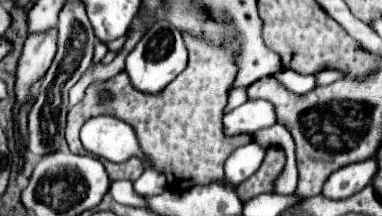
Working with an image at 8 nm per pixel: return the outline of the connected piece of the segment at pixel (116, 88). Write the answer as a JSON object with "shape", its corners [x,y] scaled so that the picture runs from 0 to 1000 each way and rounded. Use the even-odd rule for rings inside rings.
{"shape":[[[479,162],[495,218],[495,301],[490,319],[453,366],[421,440],[380,440],[338,384],[332,338],[301,347],[285,375],[233,394],[233,421],[212,477],[181,505],[170,634],[181,690],[202,718],[233,718],[207,662],[212,569],[249,532],[291,532],[353,597],[364,690],[395,727],[401,764],[432,801],[442,875],[453,875],[453,819],[495,856],[537,856],[552,838],[584,829],[589,736],[631,671],[657,653],[657,625],[594,634],[584,625],[584,495],[599,449],[599,403],[620,347],[610,329],[610,227],[605,218],[542,218],[500,162]],[[264,421],[285,421],[291,458],[264,468]]]}

